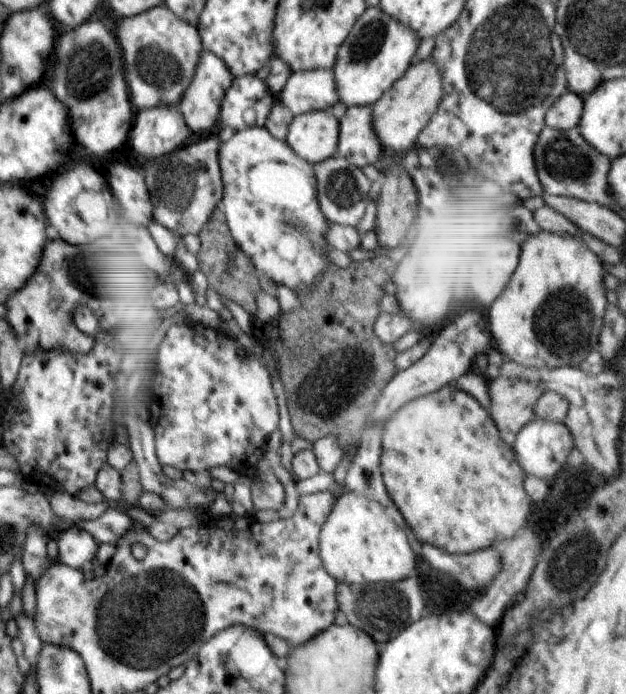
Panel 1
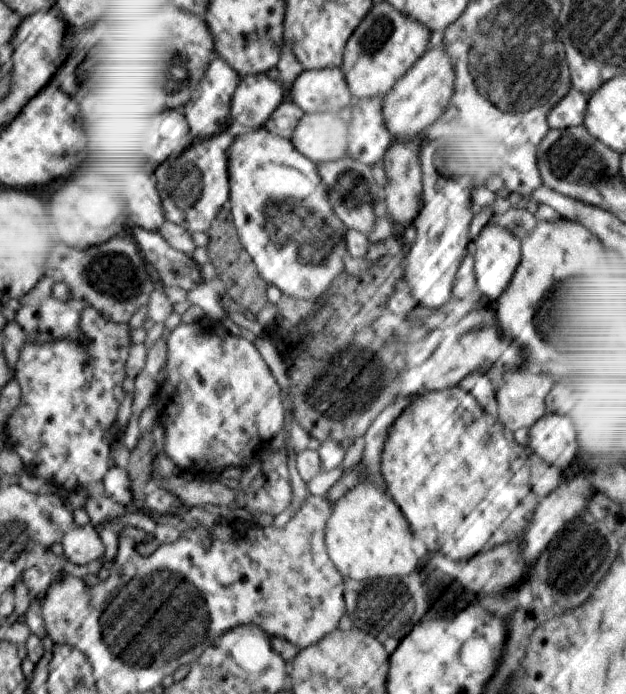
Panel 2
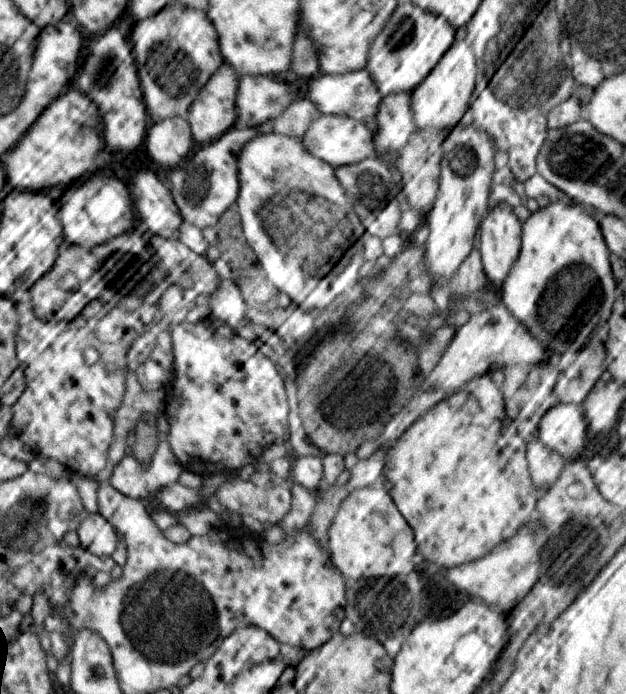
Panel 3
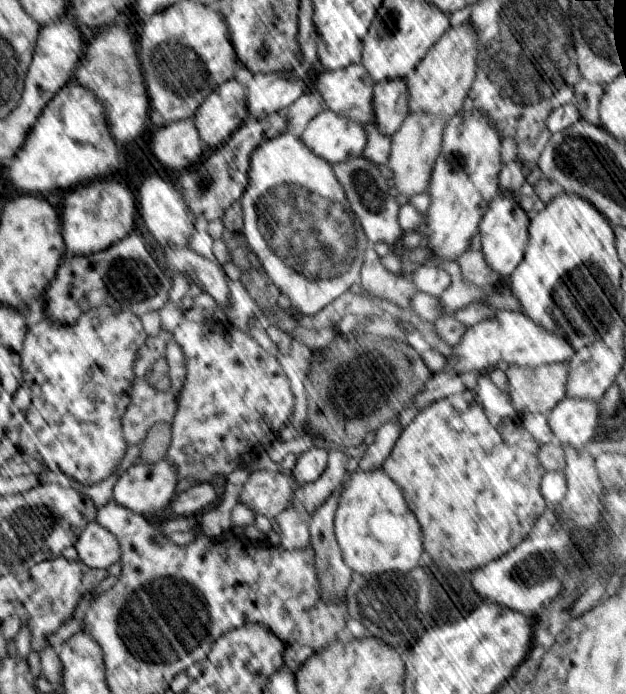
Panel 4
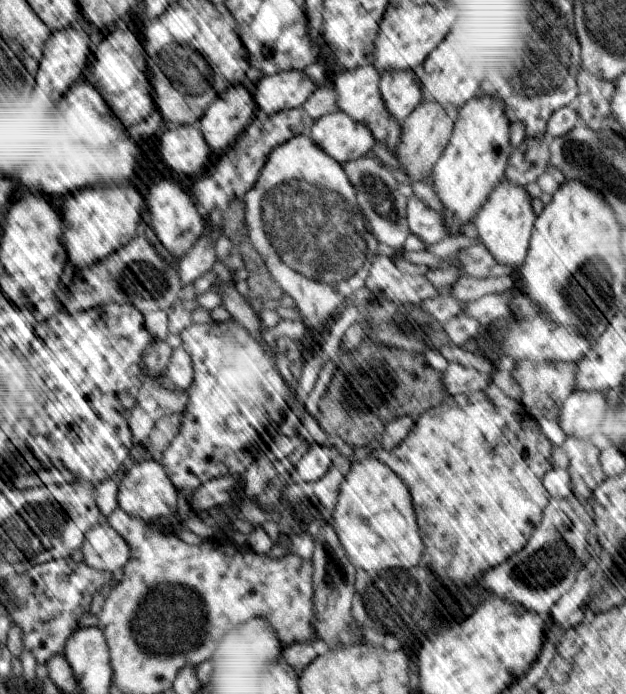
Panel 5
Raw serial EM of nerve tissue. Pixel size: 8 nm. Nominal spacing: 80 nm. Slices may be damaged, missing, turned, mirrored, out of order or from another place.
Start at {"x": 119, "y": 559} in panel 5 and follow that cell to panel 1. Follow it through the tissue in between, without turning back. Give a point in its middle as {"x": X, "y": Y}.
{"x": 77, "y": 546}

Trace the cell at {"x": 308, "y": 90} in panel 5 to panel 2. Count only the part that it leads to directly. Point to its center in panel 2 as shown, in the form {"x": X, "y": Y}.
{"x": 256, "y": 97}

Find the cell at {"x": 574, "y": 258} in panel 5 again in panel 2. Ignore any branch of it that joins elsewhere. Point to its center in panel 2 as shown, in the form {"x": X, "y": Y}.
{"x": 559, "y": 305}

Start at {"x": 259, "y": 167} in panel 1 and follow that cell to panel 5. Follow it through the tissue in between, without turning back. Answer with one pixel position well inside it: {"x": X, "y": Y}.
{"x": 304, "y": 217}

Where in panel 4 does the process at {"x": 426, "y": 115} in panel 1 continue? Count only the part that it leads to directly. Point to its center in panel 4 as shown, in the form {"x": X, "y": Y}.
{"x": 440, "y": 84}

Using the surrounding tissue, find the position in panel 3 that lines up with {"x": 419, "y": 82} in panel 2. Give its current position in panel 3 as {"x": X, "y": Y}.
{"x": 435, "y": 86}

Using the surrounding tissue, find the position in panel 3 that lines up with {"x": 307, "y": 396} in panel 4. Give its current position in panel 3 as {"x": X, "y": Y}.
{"x": 307, "y": 404}

